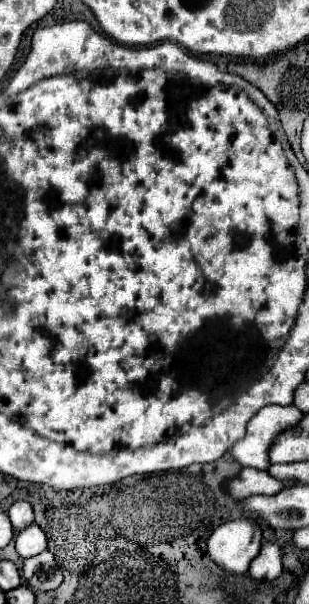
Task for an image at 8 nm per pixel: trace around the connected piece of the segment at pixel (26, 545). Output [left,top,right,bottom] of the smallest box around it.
[16,523,46,559]

